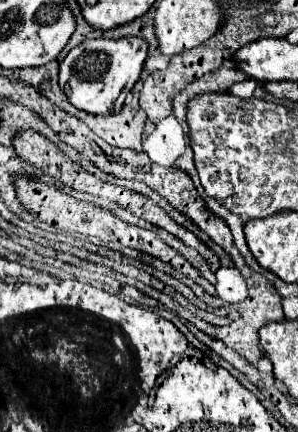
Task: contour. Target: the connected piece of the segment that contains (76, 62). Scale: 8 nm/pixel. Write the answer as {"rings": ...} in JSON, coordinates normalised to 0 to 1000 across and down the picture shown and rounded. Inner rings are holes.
{"rings":[[[463,86],[436,90],[309,90],[248,109],[221,137],[201,146],[201,206],[221,215],[228,234],[309,266],[376,266],[416,243],[423,220],[443,211],[470,183],[477,150],[490,137],[497,100]]]}

